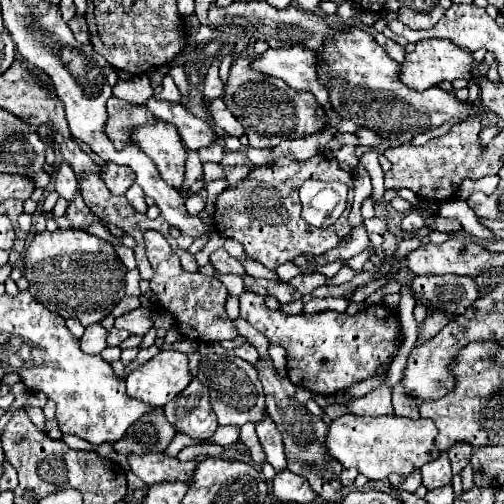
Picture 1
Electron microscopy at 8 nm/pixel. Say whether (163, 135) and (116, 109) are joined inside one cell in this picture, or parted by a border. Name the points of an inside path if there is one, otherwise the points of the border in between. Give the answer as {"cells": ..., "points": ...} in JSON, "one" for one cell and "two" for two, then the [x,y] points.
{"cells":"two","points":[[135,145],[135,141],[131,138],[133,132],[136,129],[139,129],[143,126],[155,125],[155,122],[158,121]]}

